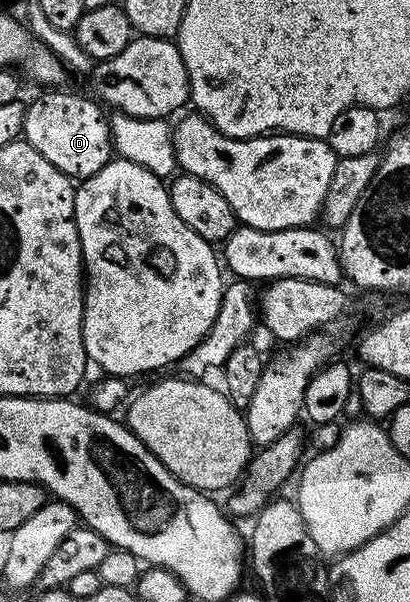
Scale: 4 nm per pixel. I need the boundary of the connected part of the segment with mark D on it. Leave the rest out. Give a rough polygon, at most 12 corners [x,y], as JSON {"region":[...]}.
{"region":[[76,92],[28,104],[23,139],[79,182],[113,159],[105,109]]}

